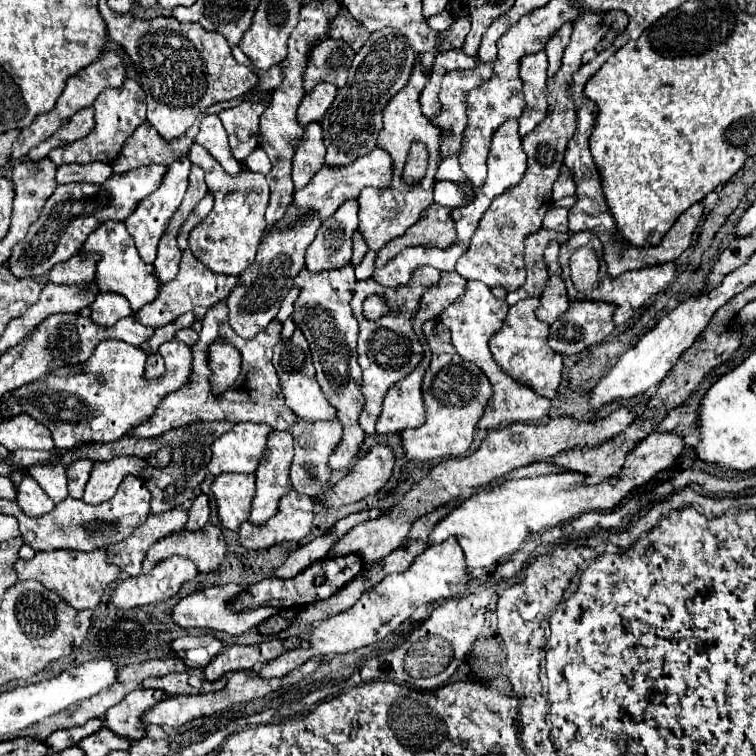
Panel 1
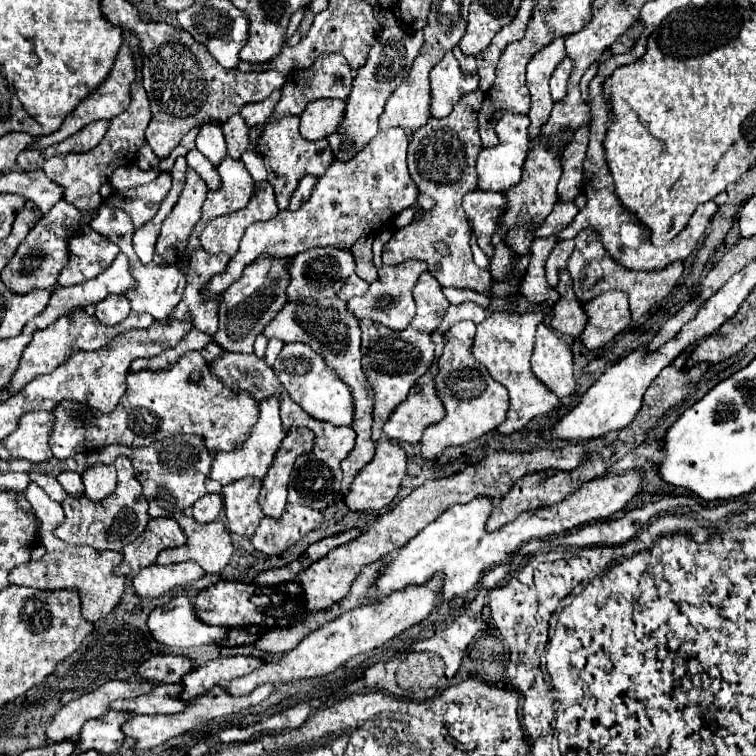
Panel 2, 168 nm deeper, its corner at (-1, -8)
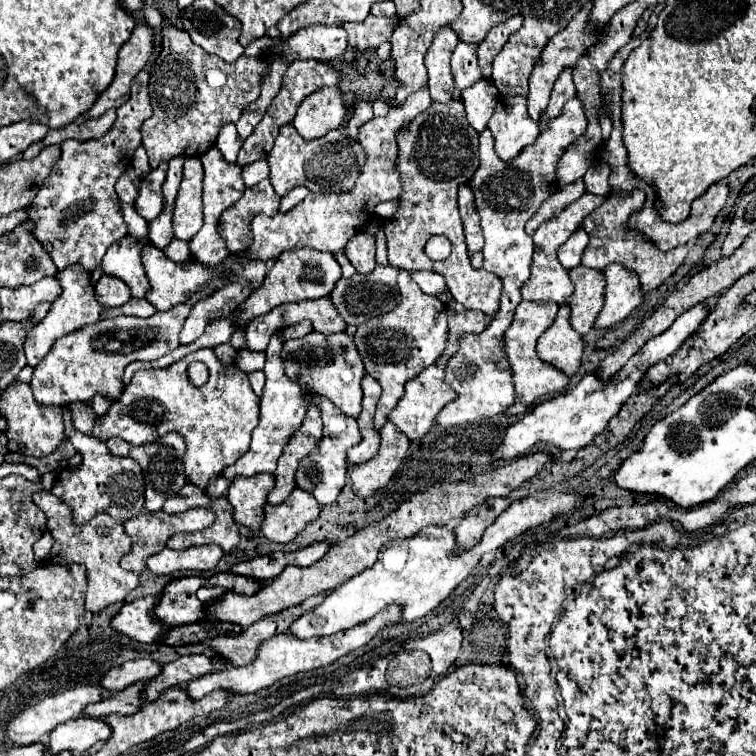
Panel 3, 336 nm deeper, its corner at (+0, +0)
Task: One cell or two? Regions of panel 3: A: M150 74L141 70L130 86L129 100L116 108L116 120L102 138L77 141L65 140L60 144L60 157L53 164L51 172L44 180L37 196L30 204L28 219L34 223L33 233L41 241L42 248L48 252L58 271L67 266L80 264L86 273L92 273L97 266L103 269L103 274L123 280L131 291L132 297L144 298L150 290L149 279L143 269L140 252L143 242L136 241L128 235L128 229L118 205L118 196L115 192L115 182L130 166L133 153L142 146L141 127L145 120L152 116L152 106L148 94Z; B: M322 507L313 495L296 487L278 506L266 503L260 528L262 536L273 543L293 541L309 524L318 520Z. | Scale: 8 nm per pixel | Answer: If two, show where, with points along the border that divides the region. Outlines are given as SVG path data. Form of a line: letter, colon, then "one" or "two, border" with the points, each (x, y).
A: two, border (128, 235), (117, 239), (106, 250), (100, 265)
B: one

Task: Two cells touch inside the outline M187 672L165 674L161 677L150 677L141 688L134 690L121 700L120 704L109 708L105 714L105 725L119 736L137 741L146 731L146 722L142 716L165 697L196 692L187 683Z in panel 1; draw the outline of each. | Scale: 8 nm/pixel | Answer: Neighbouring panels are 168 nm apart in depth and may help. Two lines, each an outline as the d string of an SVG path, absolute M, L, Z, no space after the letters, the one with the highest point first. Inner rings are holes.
M187 672L165 674L161 677L150 677L144 681L145 689L161 689L166 692L166 697L196 692L187 683Z
M138 688L125 696L120 704L109 708L105 714L105 725L117 735L137 741L140 736L137 730L141 730L141 733L146 731L142 716L165 697L166 692L161 689Z

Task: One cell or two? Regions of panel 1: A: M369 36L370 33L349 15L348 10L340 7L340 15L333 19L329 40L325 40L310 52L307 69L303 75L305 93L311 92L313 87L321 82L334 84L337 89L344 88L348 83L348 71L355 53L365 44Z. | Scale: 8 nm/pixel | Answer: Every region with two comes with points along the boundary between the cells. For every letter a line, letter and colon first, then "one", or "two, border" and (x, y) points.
A: two, border (330, 37), (343, 39), (356, 50)

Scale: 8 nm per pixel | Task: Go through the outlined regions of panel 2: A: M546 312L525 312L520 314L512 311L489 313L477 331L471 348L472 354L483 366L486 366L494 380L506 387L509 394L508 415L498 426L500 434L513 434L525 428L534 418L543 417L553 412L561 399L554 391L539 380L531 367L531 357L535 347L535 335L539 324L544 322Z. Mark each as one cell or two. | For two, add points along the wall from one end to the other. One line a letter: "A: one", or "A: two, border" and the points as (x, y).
A: one

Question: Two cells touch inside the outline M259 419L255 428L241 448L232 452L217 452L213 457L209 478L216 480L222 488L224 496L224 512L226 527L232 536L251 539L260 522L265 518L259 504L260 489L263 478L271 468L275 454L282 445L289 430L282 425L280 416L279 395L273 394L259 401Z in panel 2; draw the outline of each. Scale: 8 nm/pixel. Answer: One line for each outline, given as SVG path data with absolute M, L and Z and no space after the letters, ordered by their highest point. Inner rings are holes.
M273 394L259 401L259 419L255 428L251 431L248 439L241 448L234 449L232 452L217 452L213 457L209 478L216 480L220 486L227 486L235 480L245 477L263 479L271 468L275 454L282 445L289 430L282 425L280 416L279 395Z
M245 477L223 486L226 527L232 536L251 539L265 518L259 504L263 479Z

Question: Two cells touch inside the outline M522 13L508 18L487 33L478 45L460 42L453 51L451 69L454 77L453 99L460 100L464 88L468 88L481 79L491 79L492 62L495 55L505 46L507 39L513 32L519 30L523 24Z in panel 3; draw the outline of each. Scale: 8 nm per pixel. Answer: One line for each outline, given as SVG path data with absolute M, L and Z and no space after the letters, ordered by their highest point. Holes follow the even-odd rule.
M522 13L508 18L505 23L501 23L487 33L487 36L478 44L478 65L481 69L482 79L491 79L492 62L495 55L505 46L507 39L513 32L519 30L523 24Z
M460 42L453 51L451 69L454 77L453 99L460 100L464 88L468 88L482 79L478 65L478 45Z

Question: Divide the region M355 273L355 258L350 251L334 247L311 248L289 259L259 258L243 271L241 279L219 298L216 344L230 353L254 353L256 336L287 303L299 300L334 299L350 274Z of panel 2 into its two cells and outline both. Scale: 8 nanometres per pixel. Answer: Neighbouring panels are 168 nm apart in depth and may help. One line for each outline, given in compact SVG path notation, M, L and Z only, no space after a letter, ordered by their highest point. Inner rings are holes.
M334 247L311 248L293 256L287 268L290 275L289 286L285 292L287 303L305 299L334 299L350 274L355 273L355 258L350 251L339 251Z
M293 257L289 259L259 258L255 263L249 264L249 267L243 271L241 279L230 285L230 288L219 298L218 305L218 328L216 334L216 344L230 353L239 353L239 355L249 355L254 353L254 341L256 336L262 333L262 330L273 320L275 314L286 304L286 288L289 286L290 275L287 265Z

